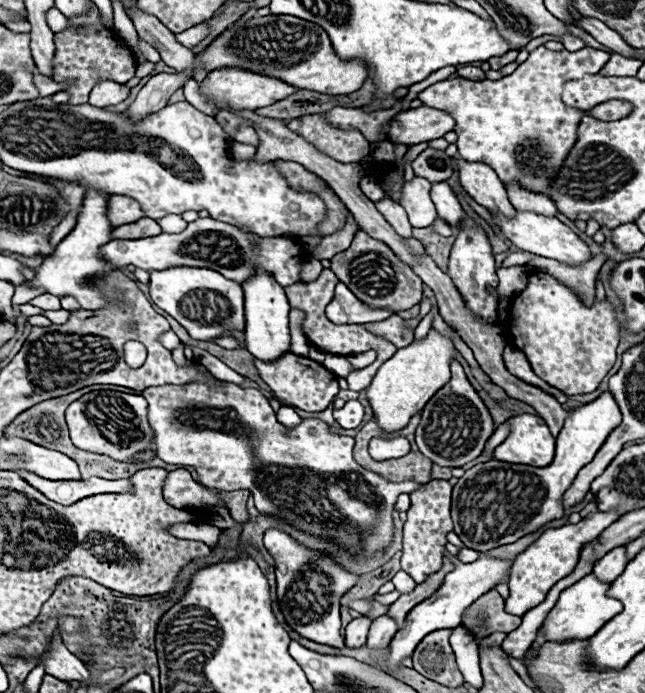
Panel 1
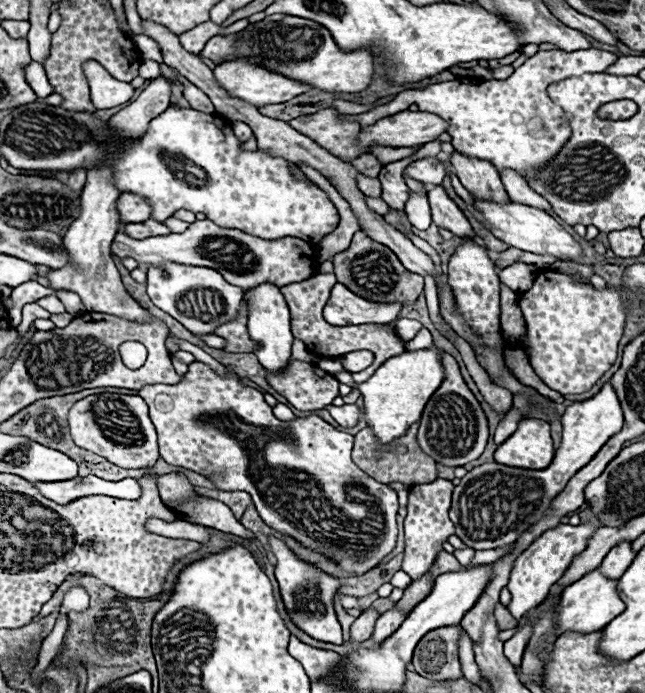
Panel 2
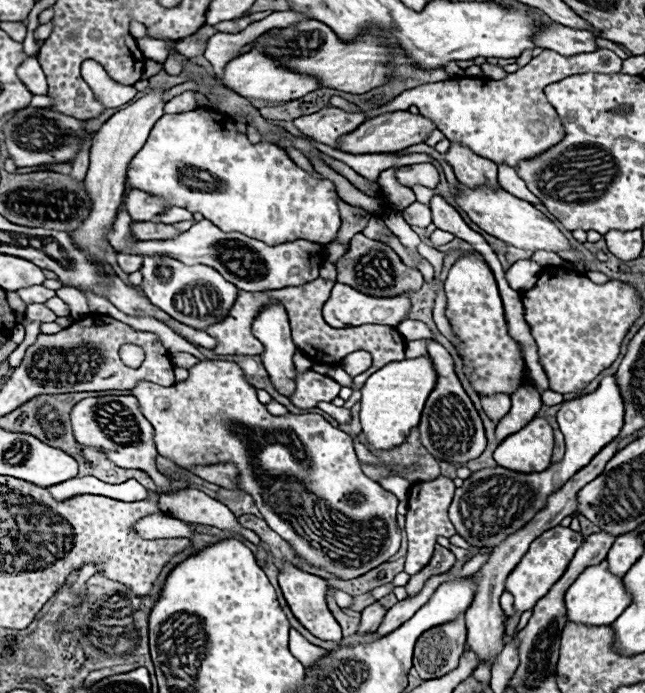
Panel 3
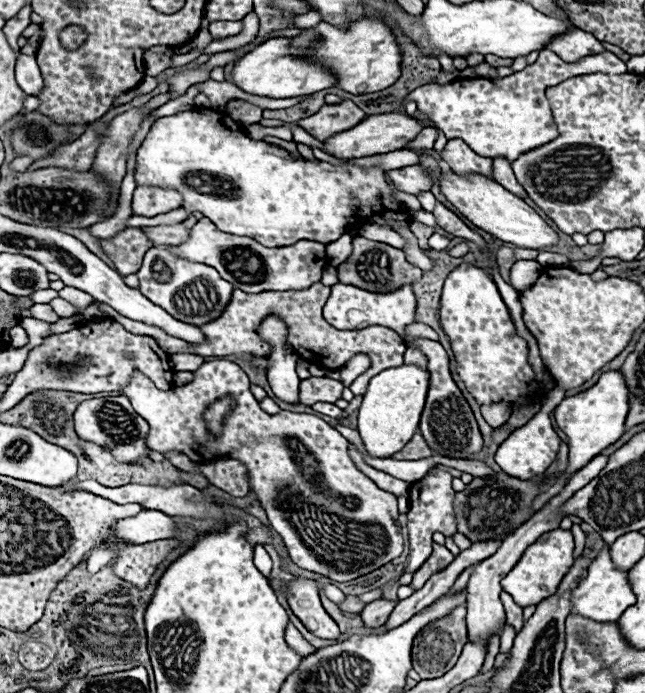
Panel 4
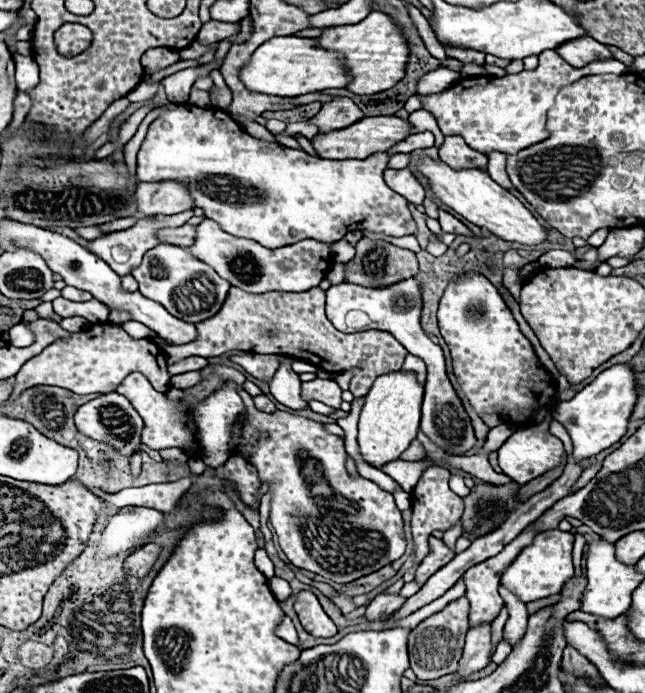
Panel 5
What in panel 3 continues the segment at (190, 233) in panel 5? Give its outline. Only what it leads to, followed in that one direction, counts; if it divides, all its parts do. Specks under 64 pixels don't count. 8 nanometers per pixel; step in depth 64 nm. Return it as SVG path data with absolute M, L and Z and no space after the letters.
M138 222L132 226L132 232L140 240L172 240L182 232L170 224L154 224L154 222Z

